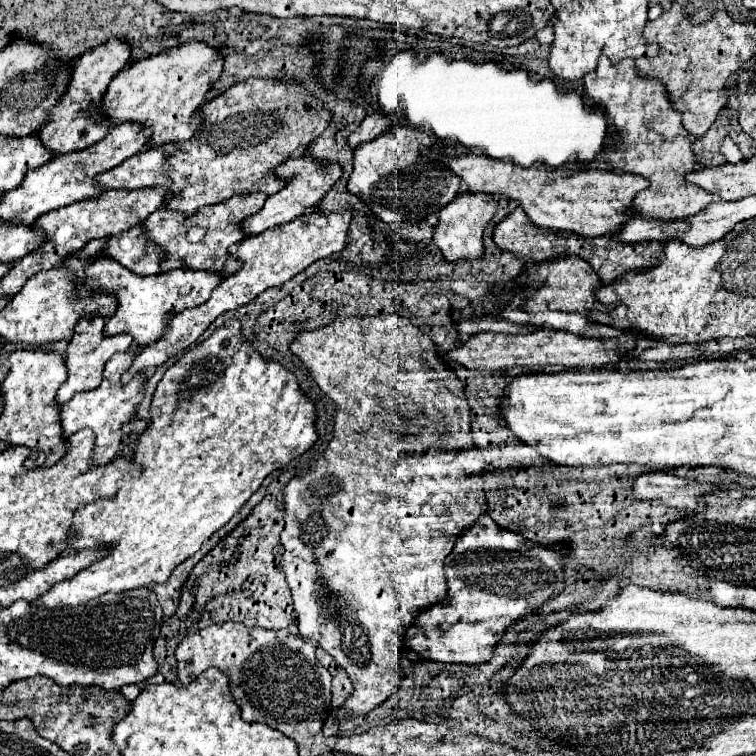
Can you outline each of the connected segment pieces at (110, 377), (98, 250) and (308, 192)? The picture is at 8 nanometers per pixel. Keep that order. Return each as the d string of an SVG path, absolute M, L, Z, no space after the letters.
M140 347L136 351L126 351L126 353L116 353L104 367L102 373L102 383L98 389L94 391L82 391L76 393L68 403L64 403L60 407L60 425L62 425L62 433L68 437L72 433L78 433L80 429L90 427L94 431L94 449L92 449L92 467L102 467L106 463L110 463L120 447L120 427L130 421L136 413L136 405L142 399L142 383L144 379L138 375L134 381L130 381L128 385L120 383L120 375L122 371L126 371L130 367L130 361L134 357L134 353L138 353Z
M110 237L88 241L84 245L84 249L78 249L78 251L70 253L58 265L58 267L64 267L68 261L82 261L82 263L86 263L84 265L84 271L86 271L84 279L86 281L82 285L82 291L80 289L76 291L76 299L88 297L90 293L114 295L118 307L116 307L116 313L104 325L104 335L106 337L128 333L142 347L148 345L148 343L154 343L164 333L164 327L168 325L168 319L170 319L172 313L180 313L184 309L202 305L210 297L214 287L220 283L220 277L216 273L214 275L212 273L190 273L190 271L184 271L184 269L176 269L176 271L160 273L160 275L150 275L150 277L140 277L140 275L124 269L112 257L106 257L104 247L106 247L108 239Z
M300 155L300 157L294 157L294 159L288 159L288 161L280 163L280 165L274 169L274 175L276 175L278 179L282 179L286 185L284 185L284 189L278 191L276 195L270 195L270 197L266 199L264 207L262 207L258 213L254 213L254 215L250 215L250 217L246 217L246 219L242 221L240 229L242 229L246 235L256 235L256 233L262 233L262 231L266 231L266 229L270 229L270 227L278 227L278 225L282 225L282 223L290 223L290 221L294 221L296 217L300 217L302 213L314 209L314 207L318 205L318 201L324 197L324 193L340 179L342 169L340 169L340 165L336 165L336 163L322 165L322 163L316 163L316 161L310 159L310 157Z

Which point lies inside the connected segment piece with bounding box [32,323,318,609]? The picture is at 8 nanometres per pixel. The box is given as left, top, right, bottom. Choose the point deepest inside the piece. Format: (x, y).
(222, 419)

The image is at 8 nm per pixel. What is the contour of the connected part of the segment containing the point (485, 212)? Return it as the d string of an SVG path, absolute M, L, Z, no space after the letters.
M460 193L450 205L446 205L438 213L438 227L434 229L434 243L442 251L444 259L450 263L460 263L468 259L480 259L484 255L482 247L482 231L486 223L492 219L498 203L492 195L480 193Z

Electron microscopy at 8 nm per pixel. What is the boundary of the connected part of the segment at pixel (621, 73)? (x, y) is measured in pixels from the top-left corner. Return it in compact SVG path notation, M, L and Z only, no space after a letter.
M602 55L595 71L584 77L584 87L594 105L600 107L614 125L614 145L606 147L606 161L624 173L642 175L650 183L650 187L634 197L630 211L636 213L636 217L686 221L714 201L714 195L684 181L684 175L694 171L696 163L690 151L690 135L682 127L680 113L672 111L666 91L658 79L638 77L634 59L613 65L607 56Z

